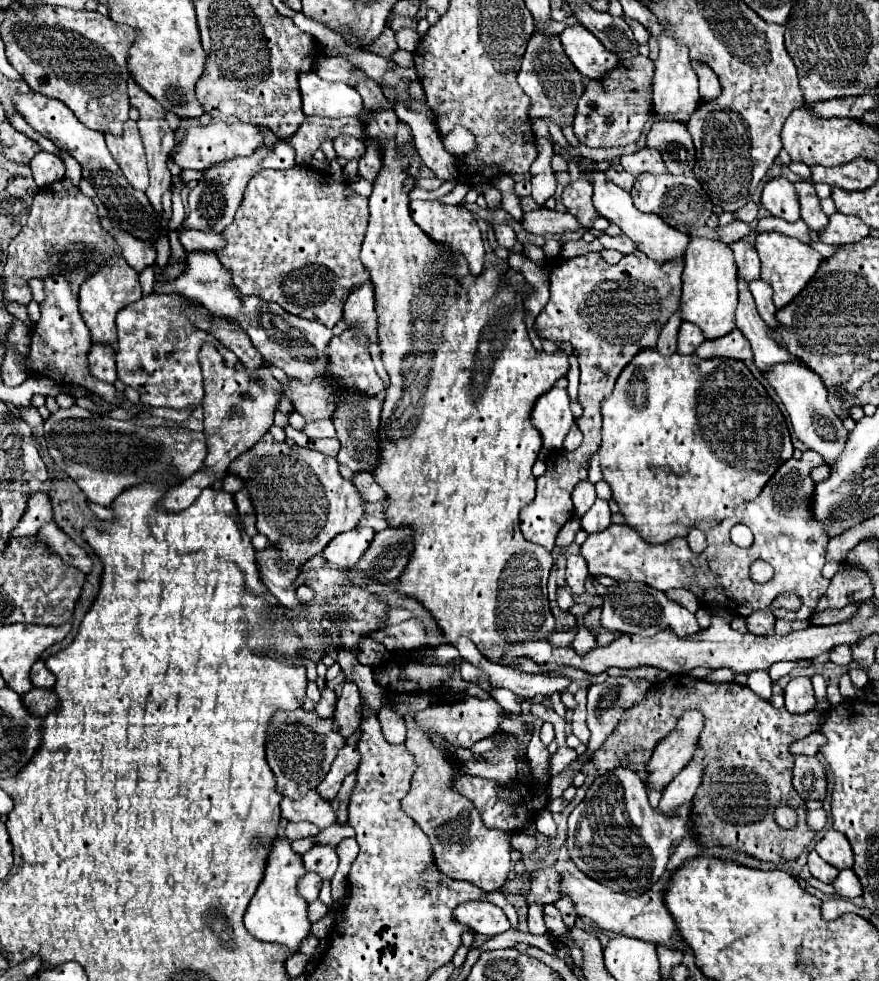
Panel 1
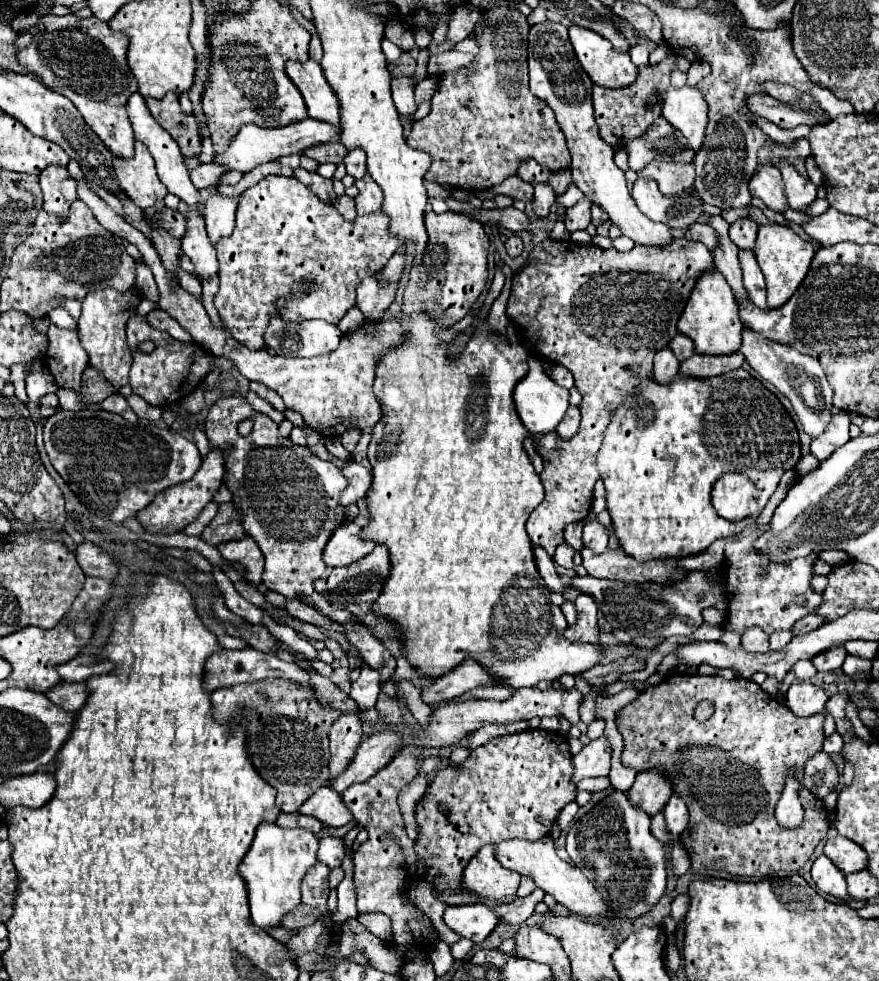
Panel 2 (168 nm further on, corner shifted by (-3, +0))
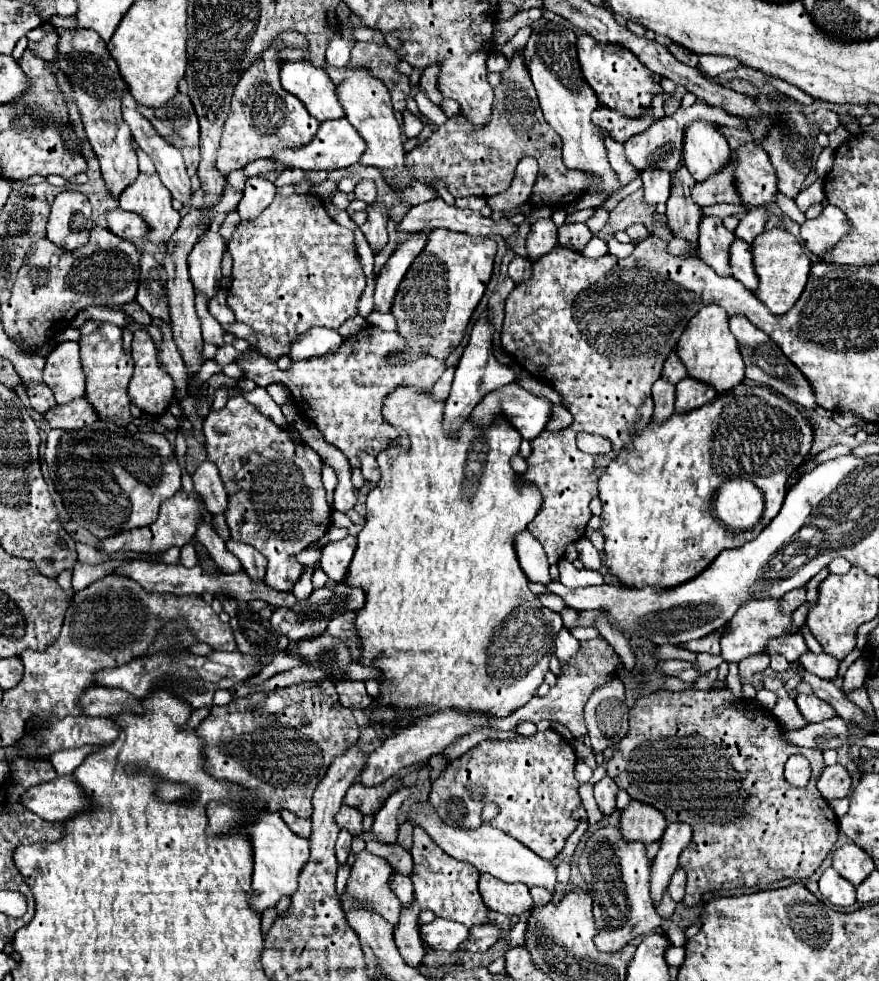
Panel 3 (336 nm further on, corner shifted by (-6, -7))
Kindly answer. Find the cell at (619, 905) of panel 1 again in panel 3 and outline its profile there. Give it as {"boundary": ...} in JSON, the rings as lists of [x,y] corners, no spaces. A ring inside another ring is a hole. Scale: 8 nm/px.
{"boundary":[[[417,799],[411,805],[409,821],[413,825],[421,825],[437,841],[437,845],[441,849],[445,849],[445,853],[449,853],[451,857],[455,857],[459,861],[467,861],[467,863],[475,865],[479,873],[489,873],[489,875],[493,875],[501,881],[507,881],[507,883],[519,881],[519,883],[525,883],[529,887],[543,887],[549,893],[555,893],[557,891],[557,877],[555,877],[557,869],[551,865],[551,861],[535,855],[529,847],[515,841],[507,833],[487,825],[491,819],[496,817],[498,811],[499,809],[495,803],[486,803],[482,812],[485,825],[481,825],[479,829],[473,829],[473,831],[465,831],[465,829],[455,829],[455,827],[443,825],[439,821],[439,817],[435,817],[435,809],[431,809],[427,799]]]}

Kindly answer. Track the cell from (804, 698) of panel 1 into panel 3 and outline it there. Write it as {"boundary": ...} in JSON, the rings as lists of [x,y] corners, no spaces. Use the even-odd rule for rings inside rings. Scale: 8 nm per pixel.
{"boundary":[[[797,695],[795,701],[807,723],[819,723],[835,717],[835,709],[815,695]]]}

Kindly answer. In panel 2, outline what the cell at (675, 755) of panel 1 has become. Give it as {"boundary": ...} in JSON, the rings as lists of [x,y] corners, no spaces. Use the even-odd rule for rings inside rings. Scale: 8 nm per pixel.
{"boundary":[[[648,770],[636,774],[632,788],[626,792],[632,806],[644,810],[648,816],[662,812],[668,798],[672,796],[672,786],[660,770]]]}

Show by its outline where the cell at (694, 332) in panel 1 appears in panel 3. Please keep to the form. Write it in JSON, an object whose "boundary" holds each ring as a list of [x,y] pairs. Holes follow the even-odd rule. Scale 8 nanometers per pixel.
{"boundary":[[[673,351],[669,357],[667,357],[667,361],[665,361],[665,367],[663,367],[663,373],[661,373],[663,377],[667,377],[669,381],[675,381],[675,383],[679,383],[679,379],[683,379],[683,377],[687,377],[687,369],[685,369],[685,365],[679,361],[679,355]]]}

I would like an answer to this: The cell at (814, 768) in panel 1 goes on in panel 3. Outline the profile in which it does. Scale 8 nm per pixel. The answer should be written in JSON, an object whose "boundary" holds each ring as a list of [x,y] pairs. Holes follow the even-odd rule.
{"boundary":[[[839,763],[829,765],[823,769],[821,777],[817,779],[817,789],[827,801],[837,799],[837,797],[839,799],[847,797],[849,789],[851,789],[851,777],[843,765],[839,765]]]}

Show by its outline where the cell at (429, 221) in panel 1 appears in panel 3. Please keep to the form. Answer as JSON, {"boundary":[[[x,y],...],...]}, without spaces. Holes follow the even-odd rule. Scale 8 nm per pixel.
{"boundary":[[[435,229],[427,237],[427,245],[403,277],[391,309],[397,319],[397,331],[407,337],[409,343],[403,359],[411,359],[421,349],[445,359],[461,343],[467,323],[491,279],[497,253],[497,243],[491,237],[451,229]]]}

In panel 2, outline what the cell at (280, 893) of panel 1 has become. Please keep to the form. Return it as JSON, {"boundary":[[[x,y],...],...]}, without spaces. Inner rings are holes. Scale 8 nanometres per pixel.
{"boundary":[[[264,822],[256,828],[256,838],[244,856],[238,874],[244,878],[250,902],[250,914],[258,928],[280,926],[286,912],[300,904],[300,882],[316,862],[318,838],[304,828],[280,828],[276,822]]]}

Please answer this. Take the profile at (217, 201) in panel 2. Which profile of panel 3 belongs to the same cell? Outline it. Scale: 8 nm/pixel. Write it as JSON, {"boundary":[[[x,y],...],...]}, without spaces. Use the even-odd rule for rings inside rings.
{"boundary":[[[219,233],[199,237],[189,255],[189,271],[195,289],[203,291],[209,299],[217,293],[221,281],[221,259],[225,253],[225,239]]]}

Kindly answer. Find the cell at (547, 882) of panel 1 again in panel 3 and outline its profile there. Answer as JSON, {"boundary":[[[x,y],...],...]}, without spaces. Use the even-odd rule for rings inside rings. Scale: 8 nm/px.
{"boundary":[[[491,923],[475,925],[471,929],[471,937],[459,949],[465,949],[465,951],[487,951],[489,947],[493,947],[497,943],[499,933],[501,933],[499,925],[495,929],[491,929]]]}

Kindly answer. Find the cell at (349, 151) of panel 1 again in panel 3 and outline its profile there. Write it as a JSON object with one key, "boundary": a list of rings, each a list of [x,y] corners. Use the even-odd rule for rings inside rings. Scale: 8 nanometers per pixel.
{"boundary":[[[361,179],[357,185],[355,185],[355,197],[365,201],[365,203],[371,203],[375,201],[375,183],[371,179]]]}

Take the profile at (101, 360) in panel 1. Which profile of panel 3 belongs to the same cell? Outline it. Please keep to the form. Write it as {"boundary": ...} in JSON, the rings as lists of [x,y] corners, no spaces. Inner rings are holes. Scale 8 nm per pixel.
{"boundary":[[[87,397],[75,399],[65,405],[57,405],[55,409],[47,411],[43,417],[51,427],[59,427],[59,429],[83,429],[99,419],[97,411],[87,401]]]}

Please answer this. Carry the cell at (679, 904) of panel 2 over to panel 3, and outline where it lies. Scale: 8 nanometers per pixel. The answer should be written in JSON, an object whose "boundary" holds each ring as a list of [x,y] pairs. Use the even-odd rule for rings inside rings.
{"boundary":[[[721,687],[721,689],[707,689],[707,691],[699,691],[699,689],[683,689],[683,691],[677,691],[677,693],[669,693],[669,691],[659,691],[659,693],[651,693],[651,695],[645,695],[641,699],[637,699],[635,707],[629,711],[629,731],[627,735],[619,741],[619,747],[613,755],[613,759],[609,761],[607,765],[607,775],[617,783],[619,789],[625,789],[629,793],[629,797],[633,799],[639,799],[639,801],[645,801],[649,805],[653,805],[655,809],[659,809],[665,819],[669,823],[673,821],[683,821],[683,823],[689,823],[691,829],[693,829],[693,839],[691,843],[683,849],[681,857],[679,857],[679,867],[685,869],[687,873],[687,895],[683,899],[683,905],[685,907],[695,907],[701,903],[701,895],[707,893],[707,891],[713,891],[713,889],[735,889],[735,887],[755,887],[755,885],[763,885],[763,883],[773,883],[773,881],[781,881],[781,879],[793,879],[793,881],[801,881],[801,879],[807,879],[815,873],[815,869],[821,865],[821,861],[827,857],[827,853],[831,851],[831,847],[835,845],[837,841],[837,815],[833,813],[833,809],[829,807],[829,803],[817,793],[817,787],[815,787],[815,781],[819,777],[819,773],[823,771],[825,763],[823,763],[823,751],[821,749],[805,749],[805,747],[797,747],[789,741],[783,739],[783,725],[779,723],[779,719],[769,711],[765,709],[763,705],[753,705],[751,701],[743,699],[735,699],[735,695],[727,689],[727,687]],[[715,707],[723,707],[721,715],[715,717],[713,715],[713,709]],[[793,755],[803,755],[809,759],[811,763],[811,779],[807,783],[805,789],[795,789],[791,787],[785,777],[783,777],[783,767],[785,767],[785,761]]]}

